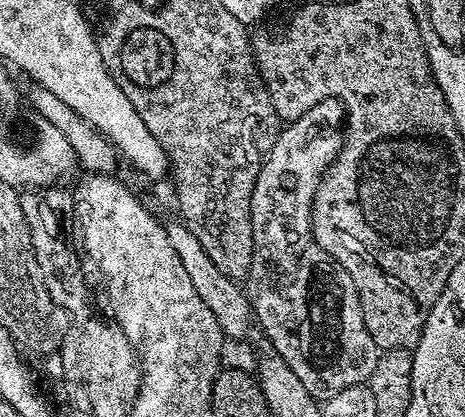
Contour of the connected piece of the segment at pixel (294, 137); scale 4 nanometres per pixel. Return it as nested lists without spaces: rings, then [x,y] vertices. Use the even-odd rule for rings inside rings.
[[[325,99],[312,105],[312,109],[305,111],[300,118],[287,122],[279,130],[274,148],[262,161],[256,185],[252,189],[250,206],[254,246],[250,275],[254,277],[247,278],[244,283],[250,310],[256,313],[257,326],[258,323],[262,326],[264,334],[282,335],[282,343],[272,347],[273,354],[279,355],[286,362],[288,369],[300,377],[304,389],[308,389],[310,396],[319,401],[336,397],[336,393],[344,393],[344,389],[363,386],[369,380],[372,369],[376,369],[380,354],[376,341],[372,341],[372,333],[368,333],[364,325],[364,313],[352,277],[332,256],[320,249],[310,224],[318,181],[340,153],[344,138],[342,126],[345,122],[346,107],[339,99]],[[281,295],[286,295],[286,312],[283,315],[273,315],[268,308],[262,307],[262,303],[270,303]]]

